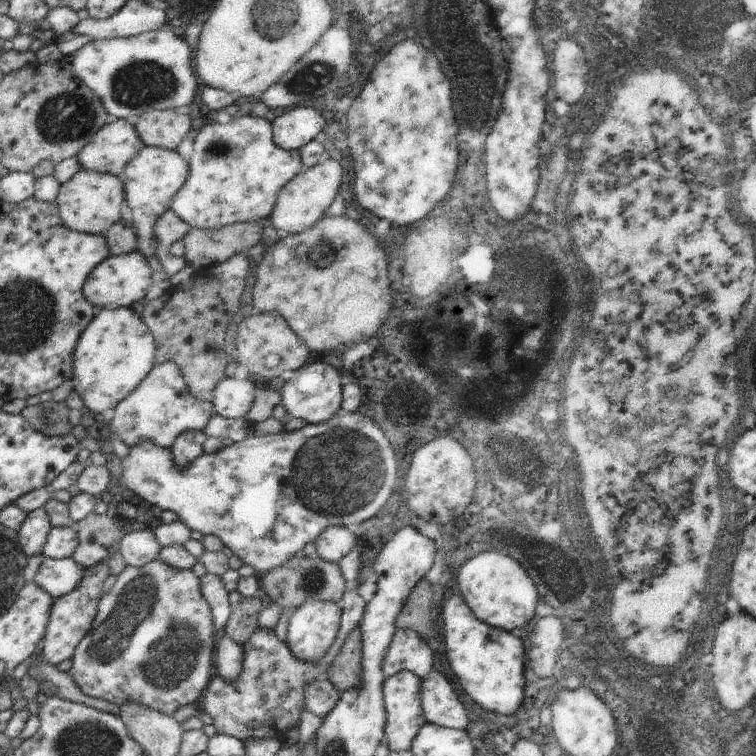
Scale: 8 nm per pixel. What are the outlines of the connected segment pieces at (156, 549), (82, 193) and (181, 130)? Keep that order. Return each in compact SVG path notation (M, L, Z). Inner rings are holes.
M143 529L127 533L122 538L119 552L127 566L140 568L157 558L161 551L155 532Z
M81 169L61 186L55 202L60 219L68 229L92 235L105 235L121 220L120 209L124 204L124 194L124 184L117 175Z
M168 109L151 110L133 121L145 146L178 151L180 142L192 129L192 118L187 111Z

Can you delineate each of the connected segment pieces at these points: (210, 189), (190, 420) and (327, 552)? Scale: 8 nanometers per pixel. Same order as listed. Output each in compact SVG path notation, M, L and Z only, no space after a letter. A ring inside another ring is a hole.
M247 115L226 124L208 124L198 131L188 179L174 194L170 209L190 227L200 229L218 229L238 222L267 223L280 190L302 170L300 149L276 147L271 122L264 117Z
M168 360L154 365L138 388L118 402L109 425L113 436L118 436L127 448L140 444L146 438L152 440L156 446L171 448L182 432L202 431L215 415L212 402L196 399L188 391L186 380L176 362Z
M332 525L321 532L316 544L319 557L338 562L355 547L356 535L352 528Z

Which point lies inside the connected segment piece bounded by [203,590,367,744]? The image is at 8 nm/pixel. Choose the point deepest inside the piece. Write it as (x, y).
(265, 701)

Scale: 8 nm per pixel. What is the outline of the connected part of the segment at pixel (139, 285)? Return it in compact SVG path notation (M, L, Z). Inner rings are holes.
M140 251L106 258L86 278L83 294L92 305L101 307L132 307L146 296L152 285L152 268Z

